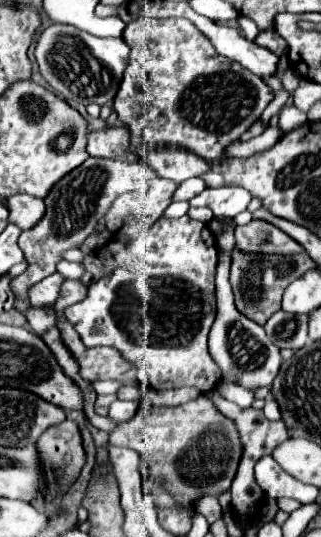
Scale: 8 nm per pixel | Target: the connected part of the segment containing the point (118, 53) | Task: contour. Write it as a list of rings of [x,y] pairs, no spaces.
[[[51,24],[41,32],[41,36],[37,40],[35,58],[37,58],[39,72],[45,78],[45,82],[57,94],[61,94],[65,100],[71,98],[71,100],[81,102],[81,104],[99,104],[99,106],[103,106],[103,104],[111,104],[117,90],[119,90],[123,70],[129,62],[129,46],[123,38],[99,38],[99,36],[93,36],[89,32],[83,32],[83,30],[67,26],[67,24]]]

